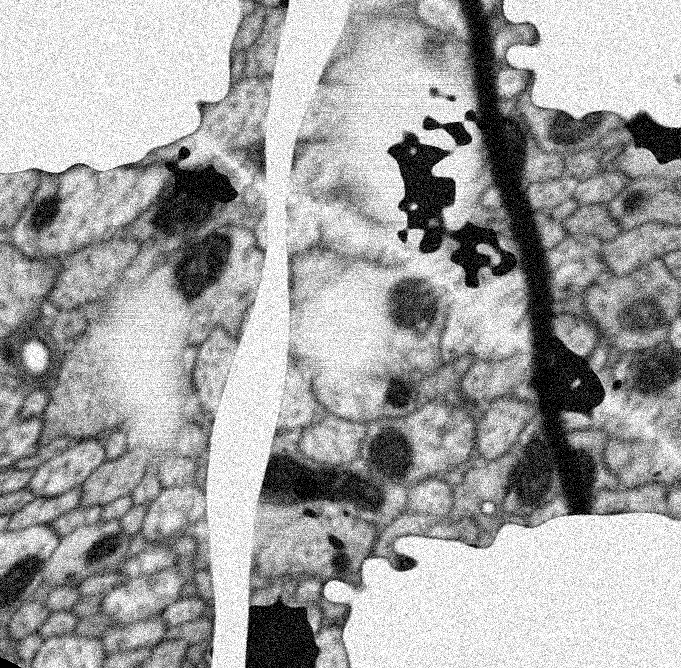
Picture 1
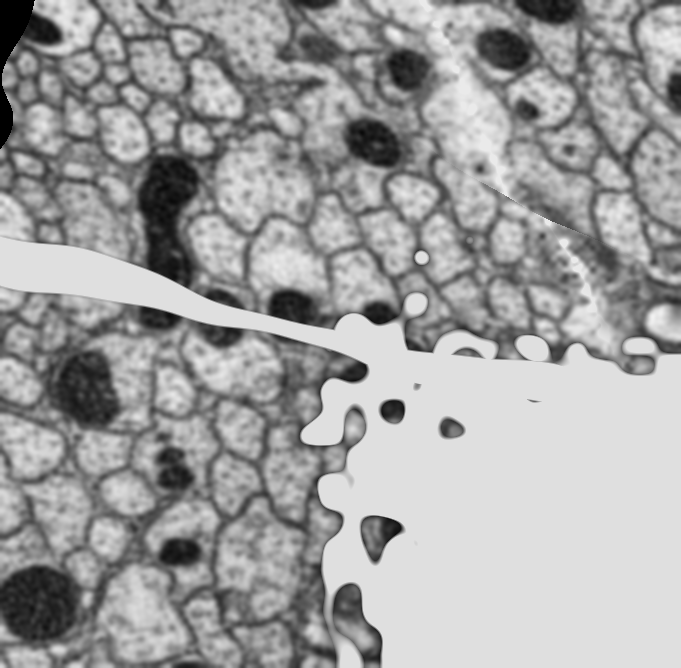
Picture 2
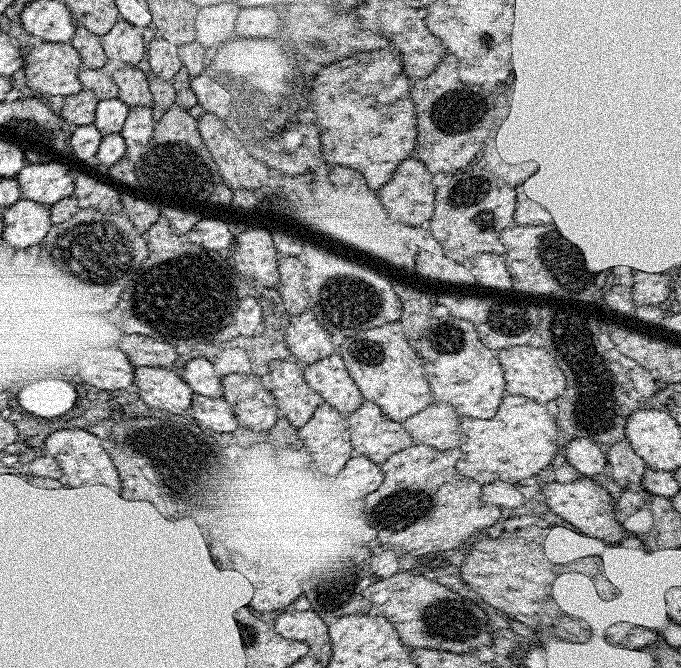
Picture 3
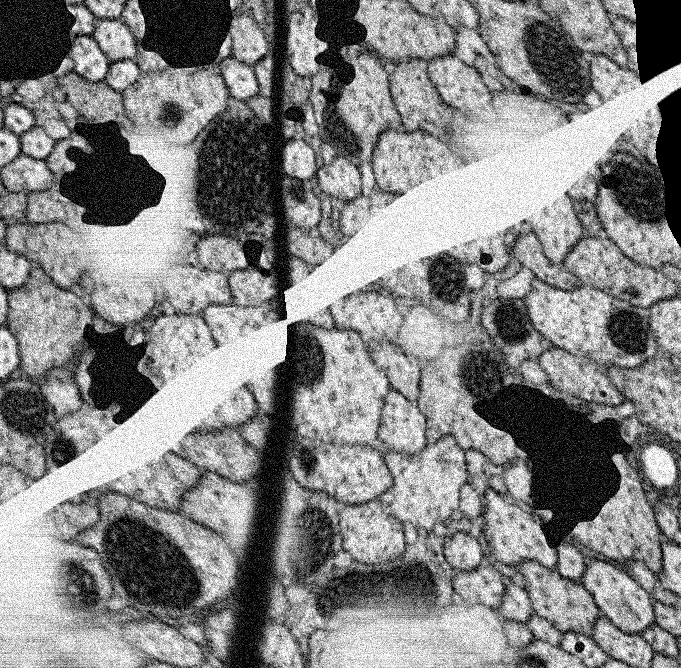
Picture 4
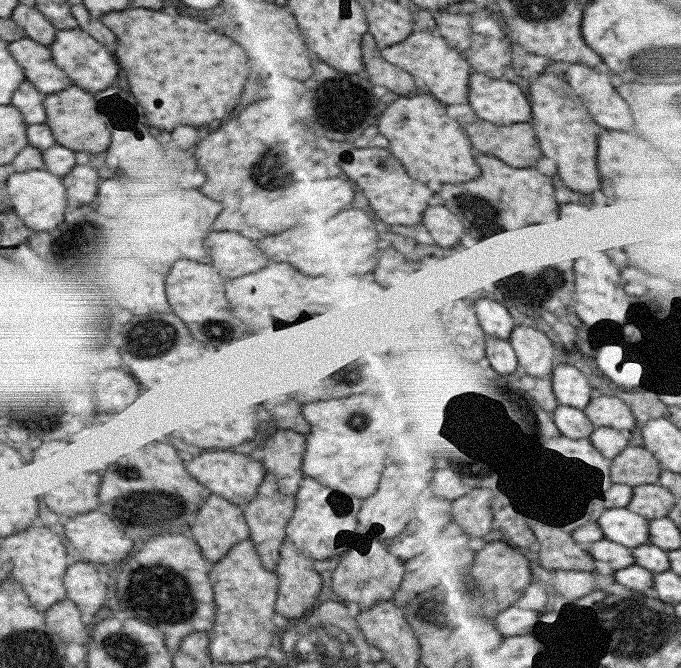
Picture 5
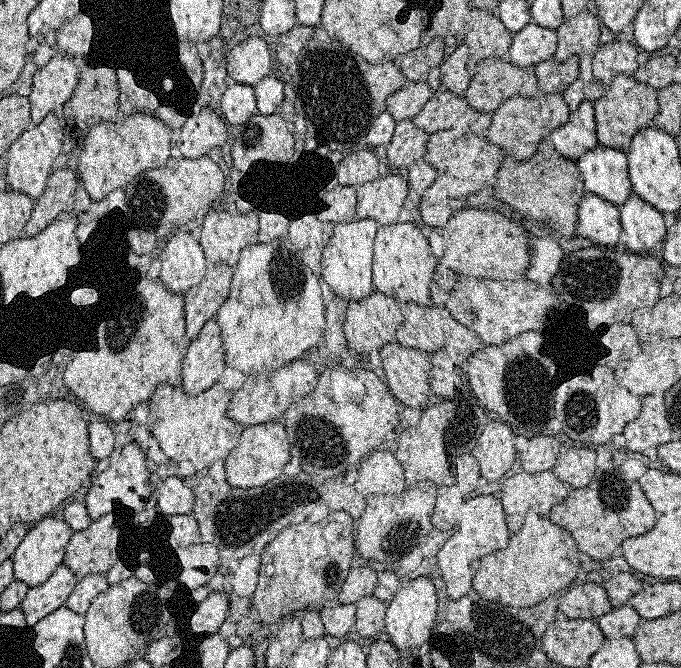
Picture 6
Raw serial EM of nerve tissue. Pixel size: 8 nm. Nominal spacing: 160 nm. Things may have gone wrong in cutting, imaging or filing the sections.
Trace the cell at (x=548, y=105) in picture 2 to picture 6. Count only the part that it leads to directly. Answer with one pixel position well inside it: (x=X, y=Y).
(x=51, y=86)

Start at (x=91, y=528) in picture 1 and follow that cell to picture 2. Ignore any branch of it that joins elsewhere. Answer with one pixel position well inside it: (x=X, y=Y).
(x=83, y=68)

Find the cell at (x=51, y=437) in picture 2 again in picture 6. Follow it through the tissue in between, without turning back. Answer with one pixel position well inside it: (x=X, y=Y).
(x=475, y=527)

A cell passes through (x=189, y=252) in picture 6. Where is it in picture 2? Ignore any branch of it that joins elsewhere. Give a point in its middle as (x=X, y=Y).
(x=415, y=199)

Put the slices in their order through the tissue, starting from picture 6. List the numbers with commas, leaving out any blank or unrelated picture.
6, 4, 1, 5, 3, 2

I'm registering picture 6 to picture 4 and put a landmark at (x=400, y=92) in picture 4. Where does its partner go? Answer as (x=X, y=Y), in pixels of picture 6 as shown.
(x=108, y=89)

